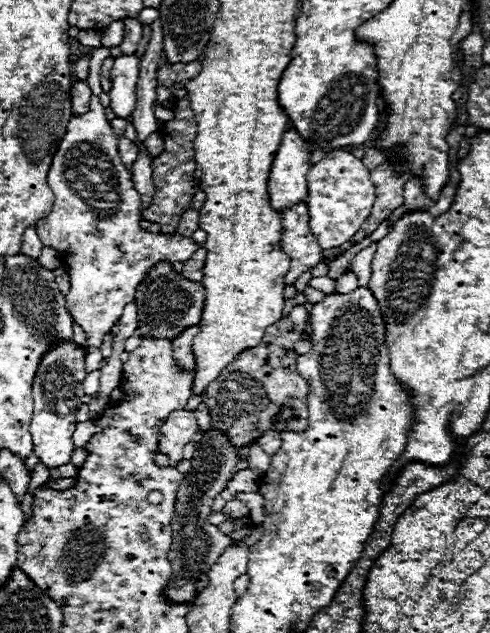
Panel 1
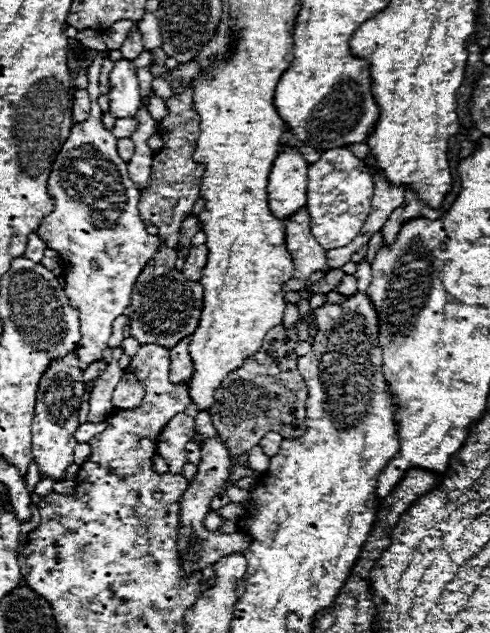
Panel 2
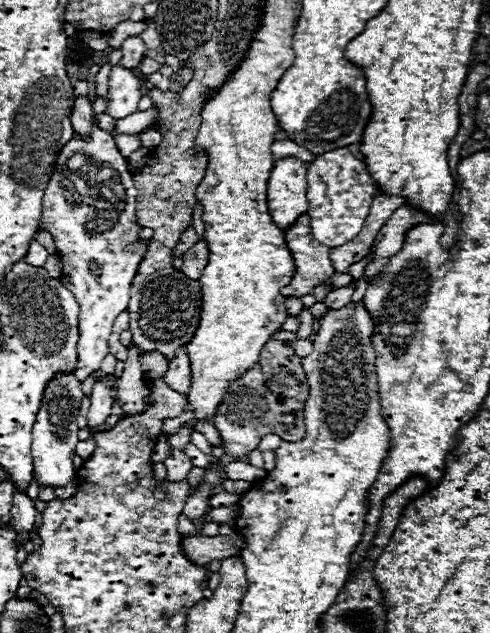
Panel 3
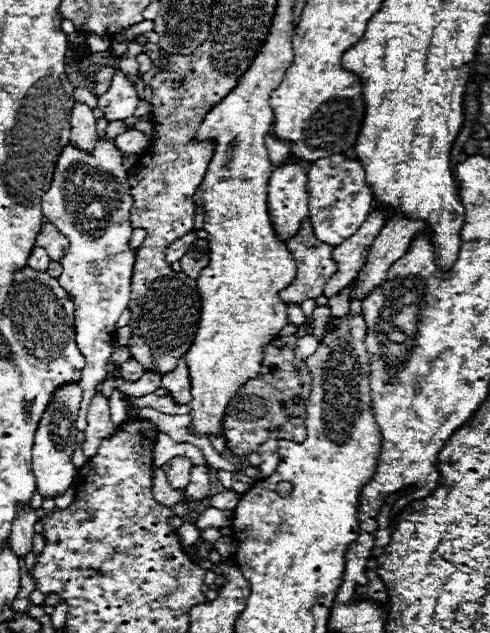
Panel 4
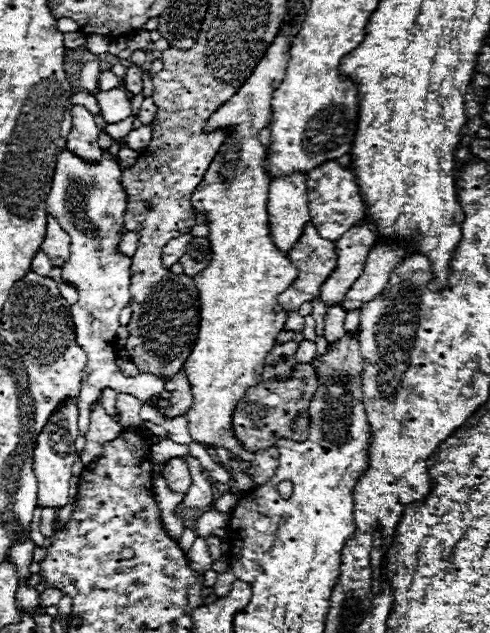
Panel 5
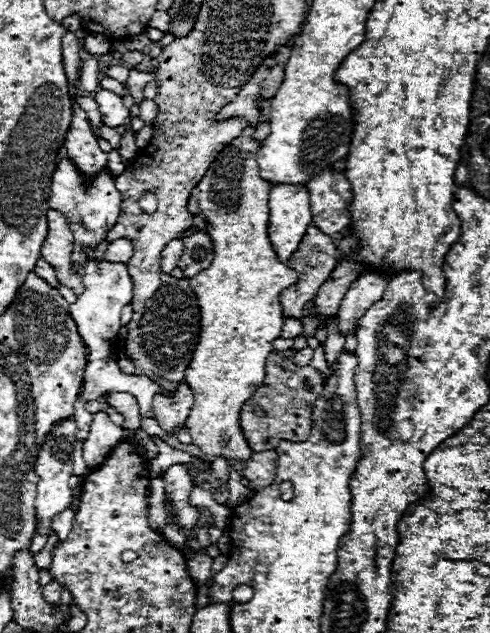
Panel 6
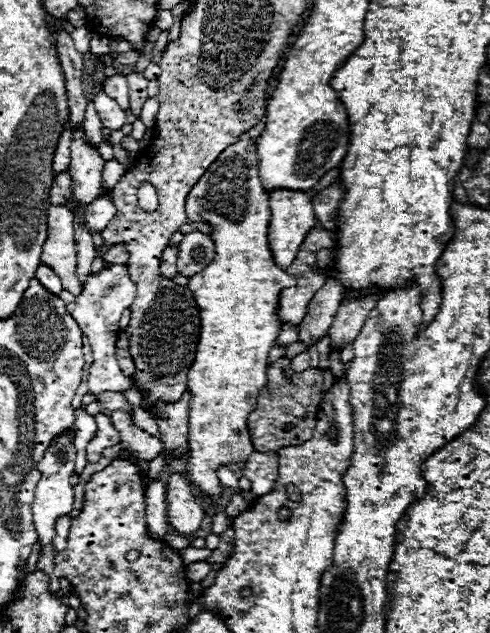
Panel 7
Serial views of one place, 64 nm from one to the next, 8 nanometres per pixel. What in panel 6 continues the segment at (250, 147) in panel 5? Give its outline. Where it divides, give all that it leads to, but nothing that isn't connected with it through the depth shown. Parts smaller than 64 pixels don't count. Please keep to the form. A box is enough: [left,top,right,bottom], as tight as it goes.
[186,52,298,460]

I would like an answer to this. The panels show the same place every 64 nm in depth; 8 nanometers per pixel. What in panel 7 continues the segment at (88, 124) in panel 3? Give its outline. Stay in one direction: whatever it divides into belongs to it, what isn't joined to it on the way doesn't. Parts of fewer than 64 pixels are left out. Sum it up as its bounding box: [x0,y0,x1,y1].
[70,126,104,202]

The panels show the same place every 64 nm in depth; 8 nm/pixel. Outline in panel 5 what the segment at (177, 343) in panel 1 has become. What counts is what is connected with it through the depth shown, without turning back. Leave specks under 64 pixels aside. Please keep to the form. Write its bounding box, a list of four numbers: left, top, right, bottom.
[164,370,192,418]

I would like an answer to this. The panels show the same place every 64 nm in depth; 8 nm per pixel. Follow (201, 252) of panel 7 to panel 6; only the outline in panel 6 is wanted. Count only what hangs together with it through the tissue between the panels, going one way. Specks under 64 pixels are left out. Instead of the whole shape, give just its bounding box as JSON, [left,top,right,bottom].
[178,234,214,278]

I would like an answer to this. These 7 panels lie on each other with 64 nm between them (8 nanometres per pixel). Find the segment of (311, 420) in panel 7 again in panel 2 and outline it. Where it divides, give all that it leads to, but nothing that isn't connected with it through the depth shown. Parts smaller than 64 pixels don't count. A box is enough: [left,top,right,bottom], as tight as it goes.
[210,322,308,456]

